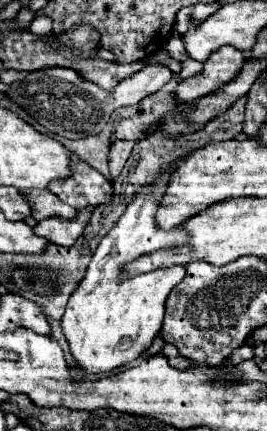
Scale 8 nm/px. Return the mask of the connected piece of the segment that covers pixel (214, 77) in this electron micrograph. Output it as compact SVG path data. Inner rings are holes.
M223 46L223 48L215 50L215 54L211 54L211 58L207 58L207 62L203 62L201 74L179 82L179 86L175 90L175 98L179 102L193 102L193 100L221 88L223 84L231 82L241 72L245 58L247 58L245 52L235 50L231 46Z

